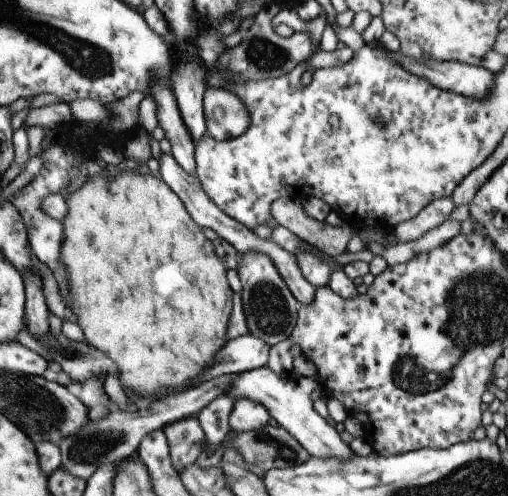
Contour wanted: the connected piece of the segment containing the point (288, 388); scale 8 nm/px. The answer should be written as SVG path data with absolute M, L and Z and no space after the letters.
M266 365L238 374L226 395L235 400L248 398L265 405L273 421L289 431L312 457L323 460L334 458L345 462L354 455L353 451L340 440L334 427L328 425L325 419L312 408L310 392L318 387L320 385L315 376L305 378L292 375L285 378Z

